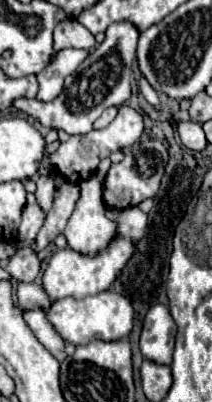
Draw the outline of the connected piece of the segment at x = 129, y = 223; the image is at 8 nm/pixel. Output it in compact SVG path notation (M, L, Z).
M129 208L123 210L115 222L117 222L117 234L115 238L109 242L109 246L101 252L97 252L95 256L85 256L75 252L73 248L63 248L63 250L55 250L47 270L43 274L43 288L49 294L49 298L59 300L59 298L85 298L91 294L99 294L105 292L113 286L113 282L123 274L123 268L127 266L127 262L133 258L137 244L145 238L147 232L147 220L149 216L139 210L139 208Z

